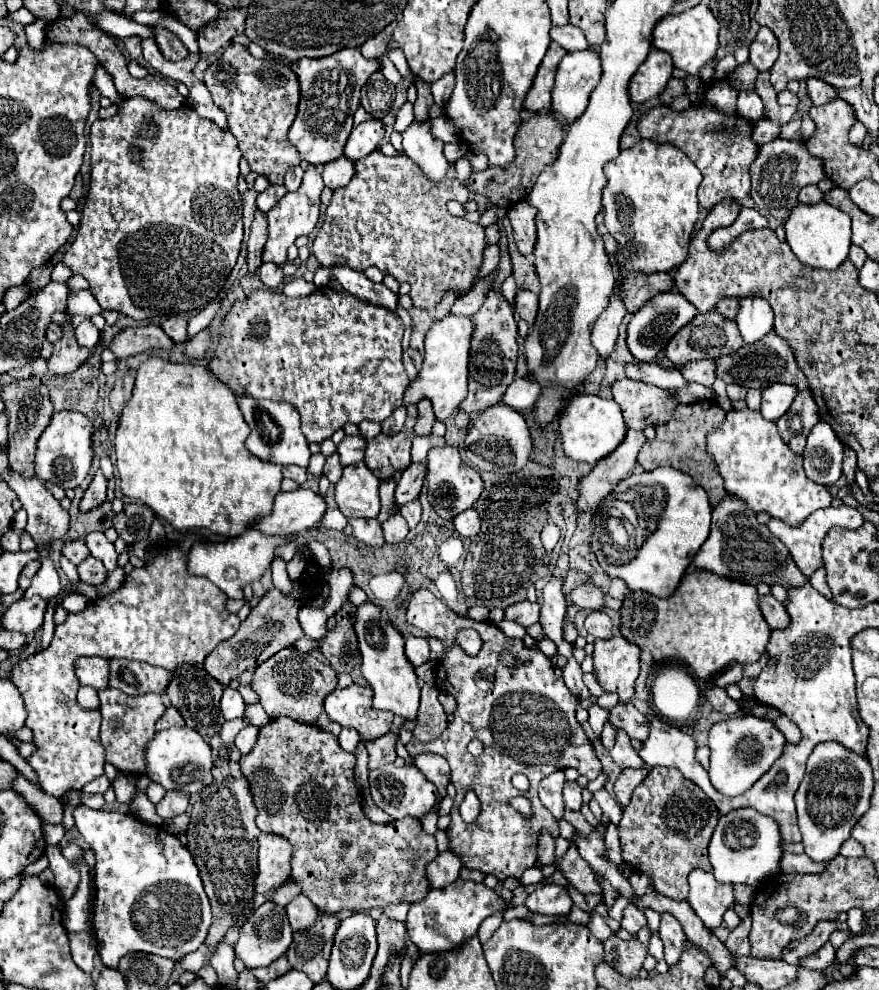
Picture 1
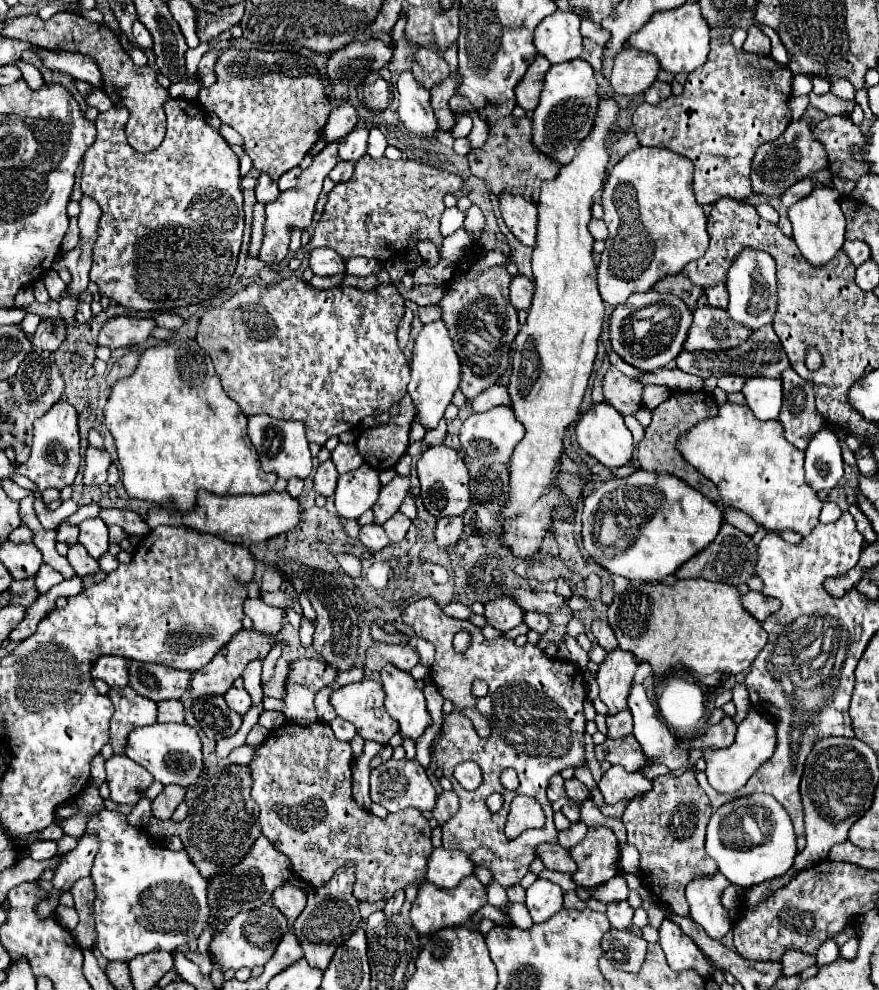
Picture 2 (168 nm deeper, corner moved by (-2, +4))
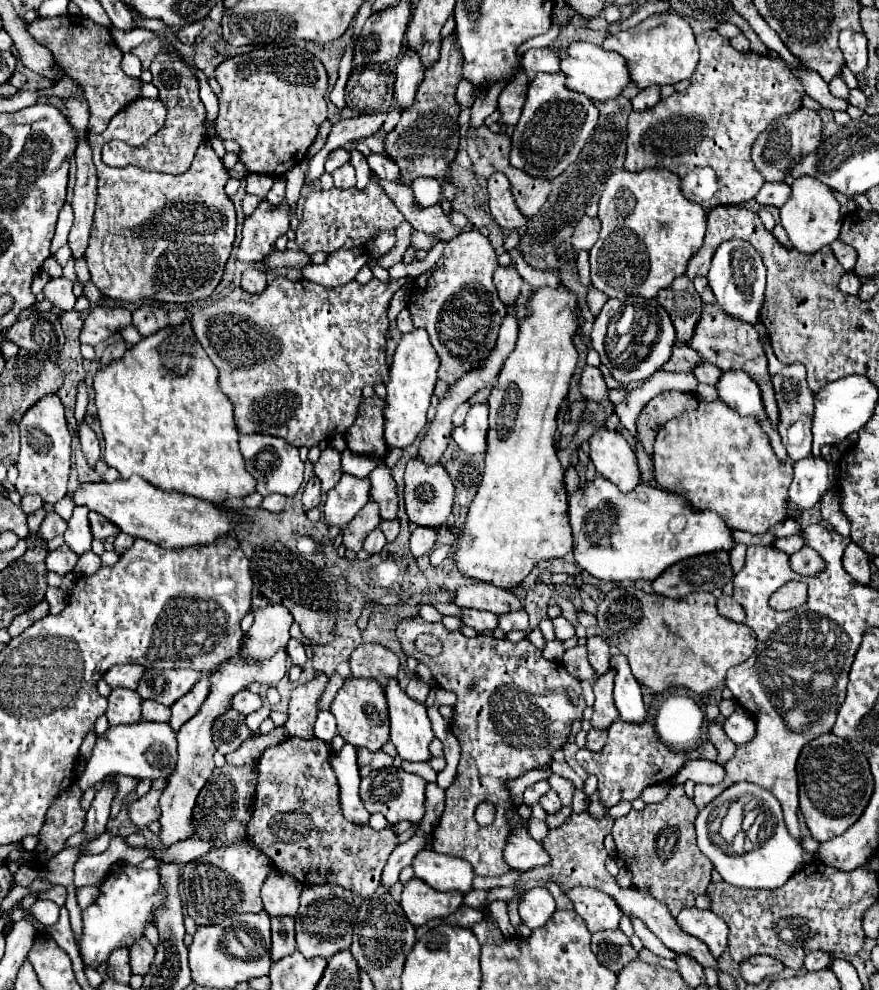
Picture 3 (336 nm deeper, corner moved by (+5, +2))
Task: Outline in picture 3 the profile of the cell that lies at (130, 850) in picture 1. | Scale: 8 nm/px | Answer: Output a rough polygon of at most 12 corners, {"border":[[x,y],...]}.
{"border":[[114,864],[82,912],[90,968],[132,946],[162,906],[158,870]]}

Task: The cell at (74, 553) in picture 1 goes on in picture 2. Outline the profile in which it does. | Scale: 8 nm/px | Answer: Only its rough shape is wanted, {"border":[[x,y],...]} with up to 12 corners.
{"border":[[61,522],[57,542],[77,544],[77,526]]}

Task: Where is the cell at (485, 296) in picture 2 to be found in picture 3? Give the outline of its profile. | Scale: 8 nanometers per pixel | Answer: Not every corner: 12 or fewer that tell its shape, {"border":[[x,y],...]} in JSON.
{"border":[[478,230],[410,284],[448,384],[494,348],[506,306]]}

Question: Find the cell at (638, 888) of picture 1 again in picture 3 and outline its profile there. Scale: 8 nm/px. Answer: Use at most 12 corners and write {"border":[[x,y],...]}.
{"border":[[632,918],[634,934],[644,948],[660,958],[674,960],[676,952],[668,950],[642,920]]}

